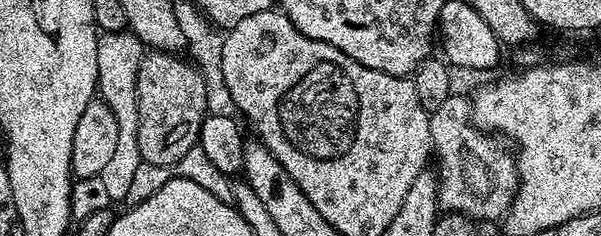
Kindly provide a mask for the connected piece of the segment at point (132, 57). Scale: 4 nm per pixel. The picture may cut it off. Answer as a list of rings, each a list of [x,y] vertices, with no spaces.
[[[125,29],[104,33],[96,40],[98,45],[98,88],[99,98],[106,105],[112,107],[114,117],[118,117],[118,146],[110,156],[110,162],[102,168],[98,177],[98,184],[104,190],[108,199],[123,201],[134,178],[135,171],[141,163],[140,150],[138,149],[138,97],[136,96],[136,82],[138,69],[142,65],[146,48],[139,37]]]

